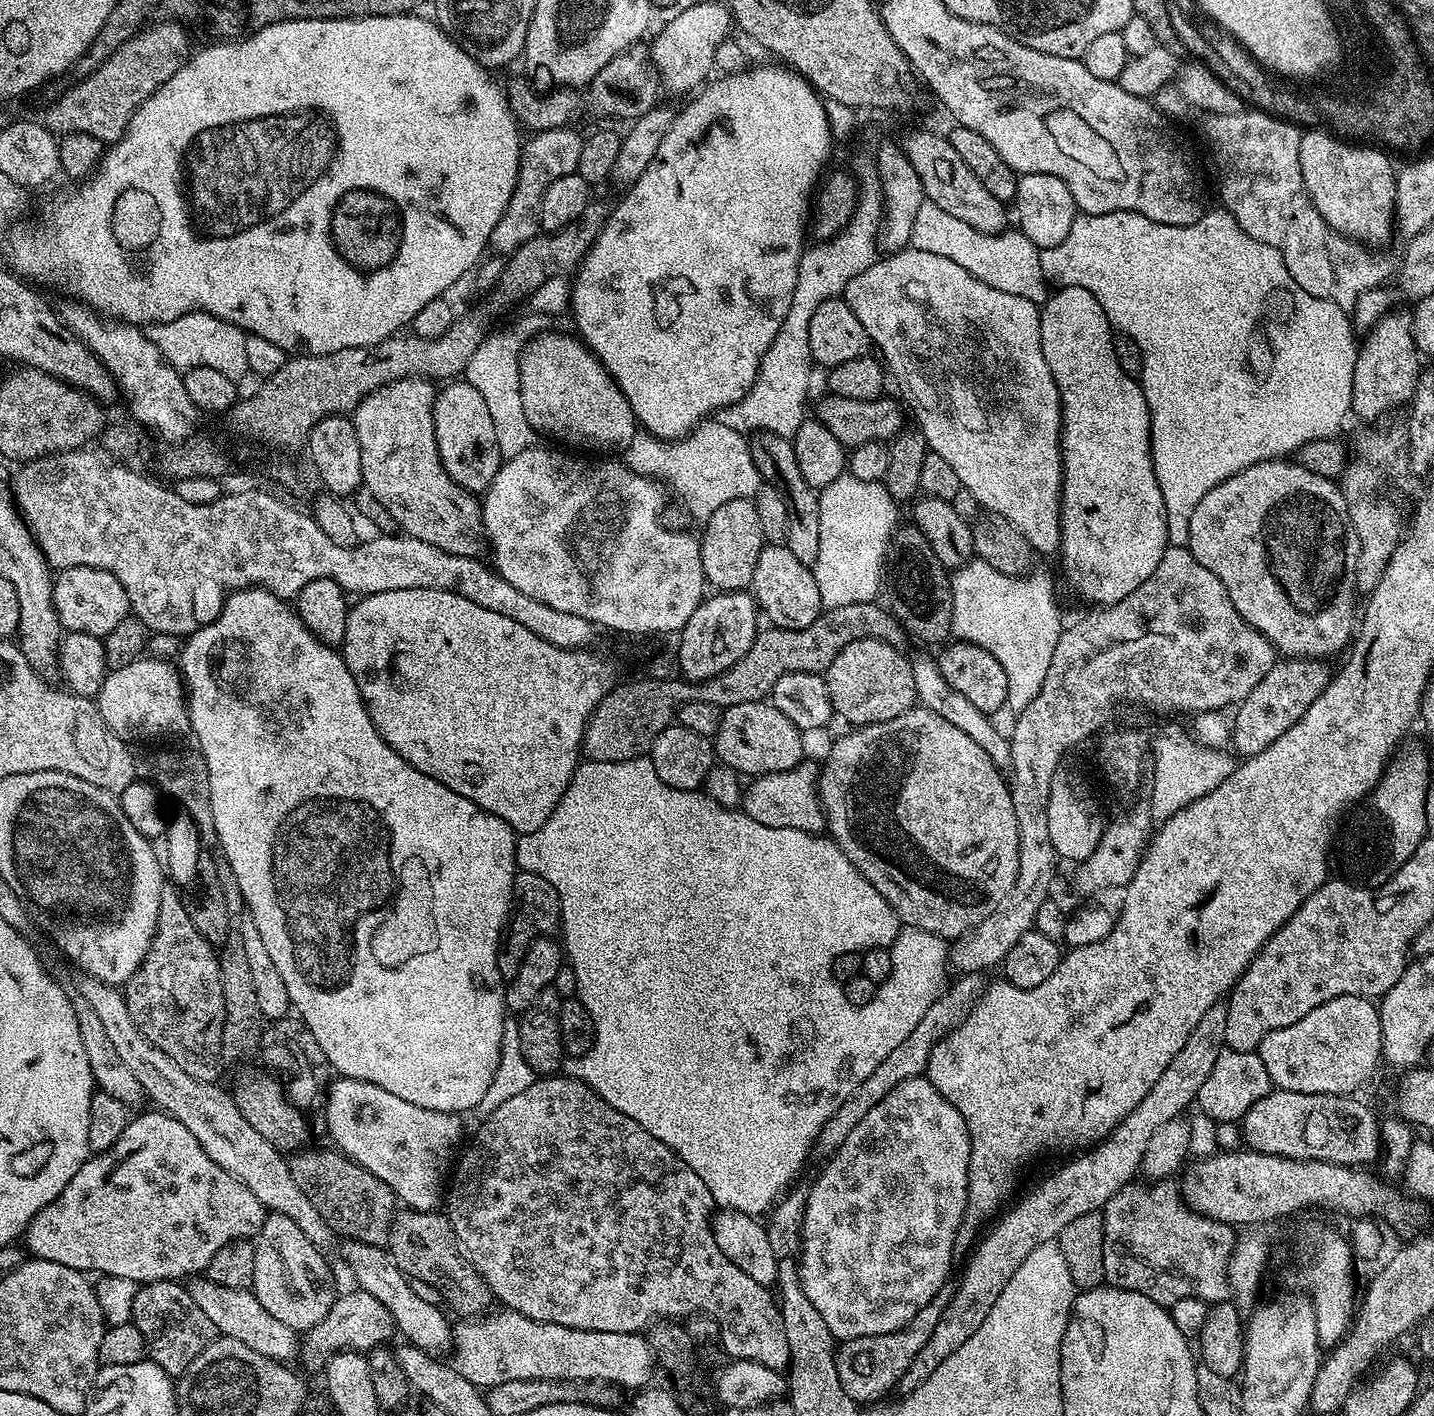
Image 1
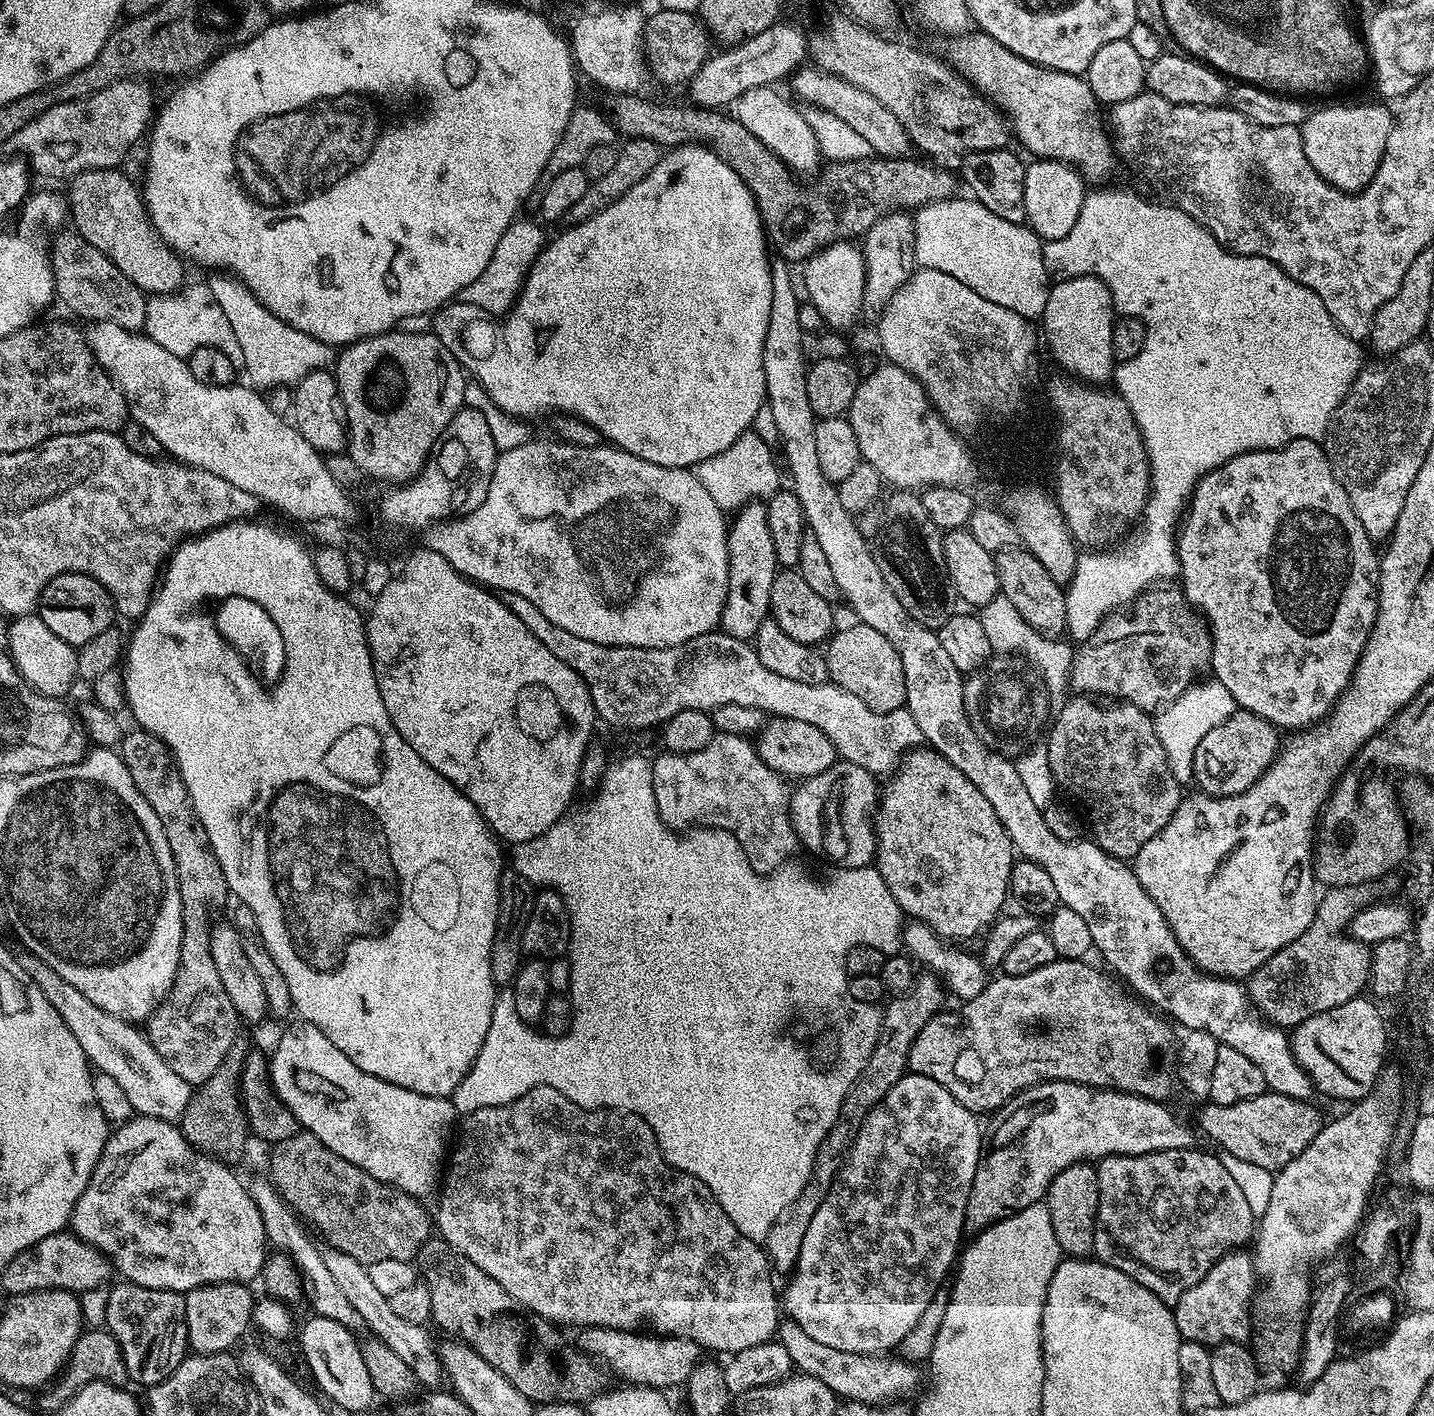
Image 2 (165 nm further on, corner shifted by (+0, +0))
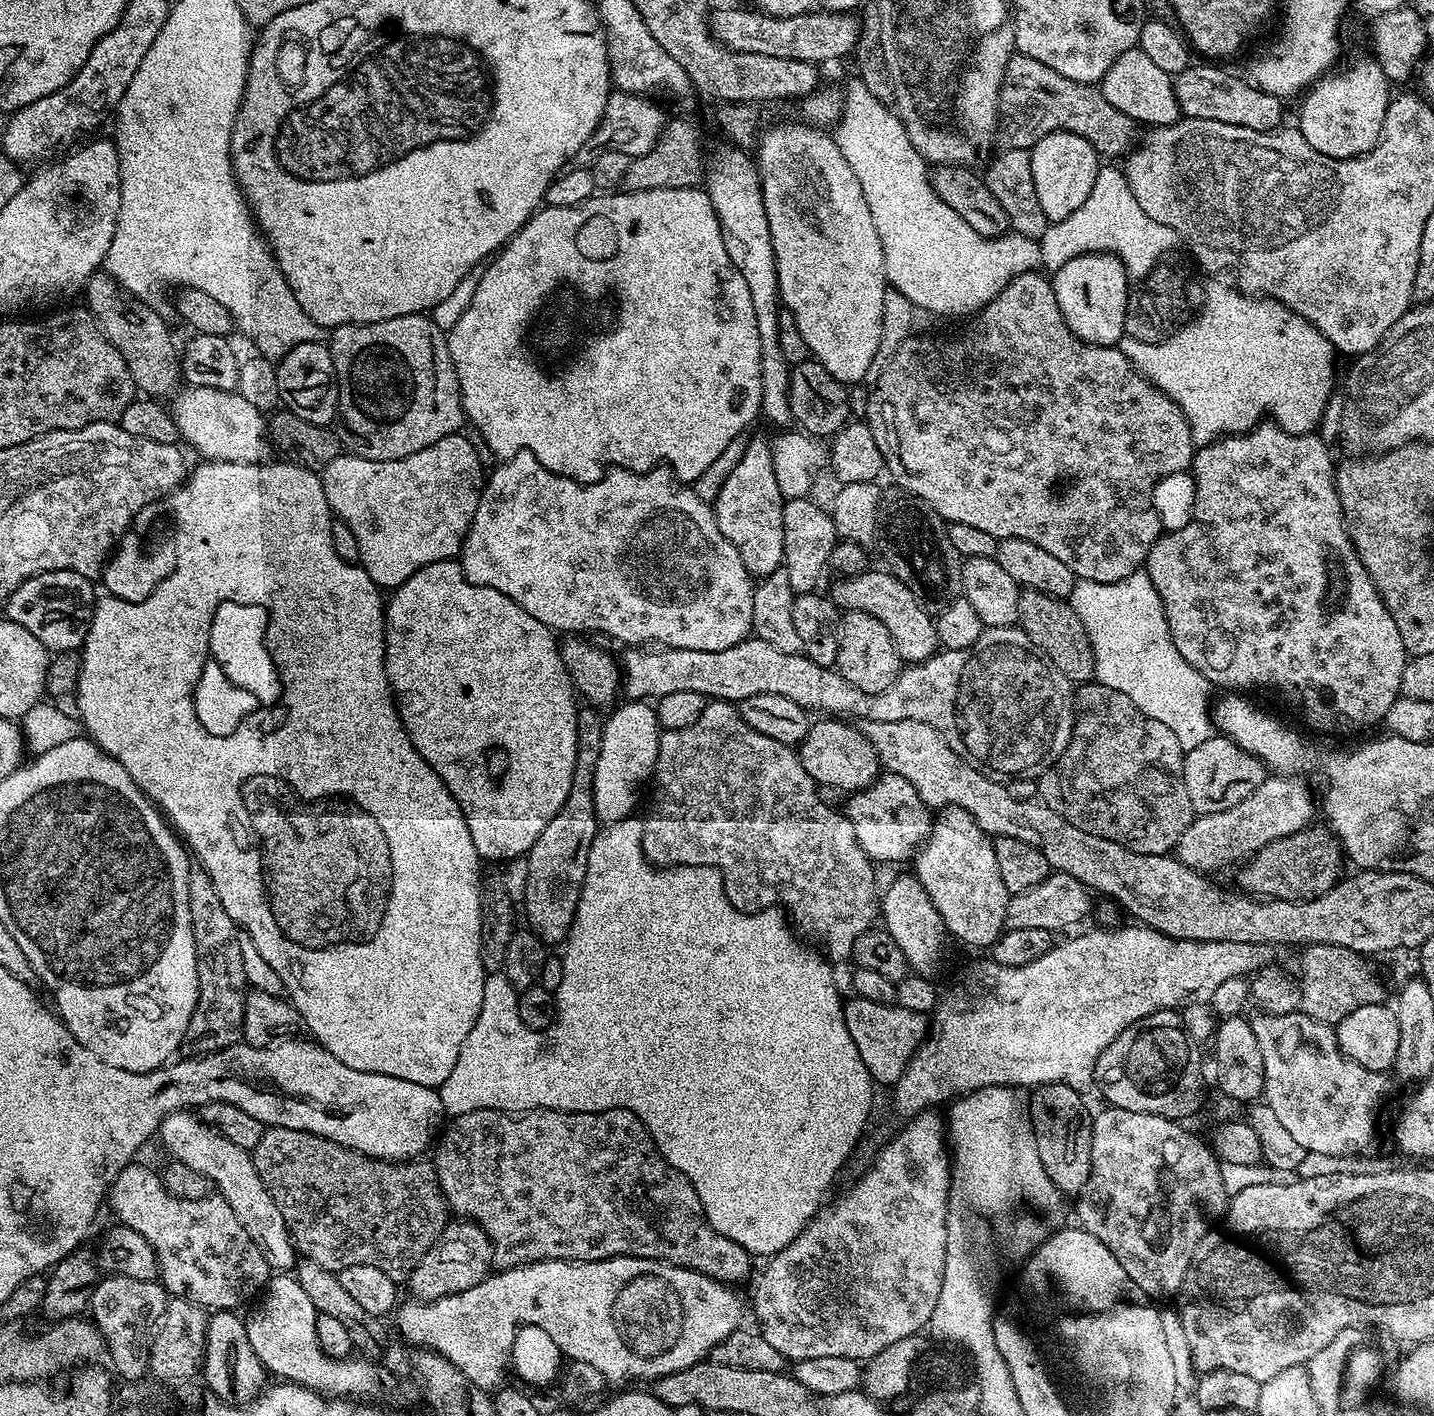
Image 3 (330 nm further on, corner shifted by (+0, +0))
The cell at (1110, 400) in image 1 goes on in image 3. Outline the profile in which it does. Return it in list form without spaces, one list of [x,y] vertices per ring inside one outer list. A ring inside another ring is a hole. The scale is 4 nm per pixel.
[[[1087,252],[1076,258],[1070,258],[1066,266],[1051,273],[1054,298],[1058,298],[1058,310],[1066,318],[1066,326],[1078,339],[1086,344],[1101,344],[1107,348],[1119,345],[1125,339],[1124,323],[1126,322],[1126,302],[1130,291],[1130,277],[1124,263],[1110,252]]]

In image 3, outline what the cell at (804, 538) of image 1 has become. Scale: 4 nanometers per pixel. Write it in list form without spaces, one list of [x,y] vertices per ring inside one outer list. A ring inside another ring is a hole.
[[[869,570],[860,576],[846,576],[835,582],[837,584],[830,591],[830,598],[837,608],[844,612],[874,614],[874,618],[878,618],[878,622],[882,622],[886,630],[890,630],[890,638],[894,638],[901,661],[919,662],[936,655],[941,643],[936,633],[933,613],[918,598],[914,598],[909,588],[891,572]]]

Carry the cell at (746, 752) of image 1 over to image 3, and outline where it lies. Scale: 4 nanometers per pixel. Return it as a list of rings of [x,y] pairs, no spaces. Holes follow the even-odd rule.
[[[820,718],[809,723],[806,738],[798,745],[798,755],[806,774],[816,780],[817,785],[825,789],[837,788],[843,794],[861,792],[876,782],[882,771],[880,755],[872,743],[860,733],[855,723],[840,718]]]

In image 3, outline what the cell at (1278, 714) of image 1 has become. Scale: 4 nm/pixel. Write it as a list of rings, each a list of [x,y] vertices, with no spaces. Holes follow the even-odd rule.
[[[1214,734],[1206,738],[1206,742],[1194,746],[1194,750],[1184,754],[1184,781],[1186,794],[1190,794],[1190,806],[1193,813],[1205,816],[1215,812],[1230,810],[1230,806],[1238,806],[1242,798],[1246,798],[1266,779],[1263,762],[1254,754],[1242,750],[1229,736]]]

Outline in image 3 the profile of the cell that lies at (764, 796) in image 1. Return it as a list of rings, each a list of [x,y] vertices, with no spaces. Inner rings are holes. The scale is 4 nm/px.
[[[881,771],[874,784],[861,792],[851,793],[847,800],[846,815],[856,827],[858,846],[862,846],[873,862],[880,863],[881,860],[884,864],[896,864],[899,860],[911,861],[918,851],[918,845],[932,831],[933,809],[918,798],[918,790],[914,790],[914,786],[910,786],[902,774]]]

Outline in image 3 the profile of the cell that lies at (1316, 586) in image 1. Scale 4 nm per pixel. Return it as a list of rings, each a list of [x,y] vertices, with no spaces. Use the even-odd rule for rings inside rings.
[[[1261,422],[1249,432],[1226,436],[1197,447],[1192,453],[1190,469],[1196,487],[1192,520],[1178,530],[1165,531],[1156,539],[1154,546],[1150,546],[1146,571],[1150,582],[1154,582],[1154,590],[1158,590],[1158,598],[1162,598],[1166,622],[1170,626],[1170,638],[1178,654],[1182,654],[1182,658],[1186,658],[1194,670],[1201,672],[1209,685],[1216,687],[1217,684],[1224,688],[1220,690],[1269,688],[1285,696],[1290,703],[1297,704],[1301,718],[1316,732],[1360,732],[1363,728],[1379,725],[1386,710],[1390,710],[1390,706],[1394,706],[1396,699],[1402,695],[1402,670],[1410,657],[1402,646],[1402,634],[1398,634],[1394,618],[1390,618],[1390,610],[1386,610],[1370,574],[1366,574],[1350,542],[1336,489],[1334,459],[1318,437],[1316,434],[1290,434],[1274,423]]]

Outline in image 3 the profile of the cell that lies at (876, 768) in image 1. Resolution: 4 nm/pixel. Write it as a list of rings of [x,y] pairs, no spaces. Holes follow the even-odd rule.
[[[961,808],[943,809],[933,819],[932,831],[919,845],[914,857],[914,874],[918,882],[922,882],[922,890],[930,894],[930,902],[934,902],[934,910],[942,914],[942,922],[948,930],[949,937],[961,940],[972,948],[991,949],[993,942],[1004,931],[1006,906],[1010,893],[1006,890],[1006,882],[1002,882],[1002,870],[998,870],[998,858],[994,858],[994,840],[978,826],[971,814]]]

